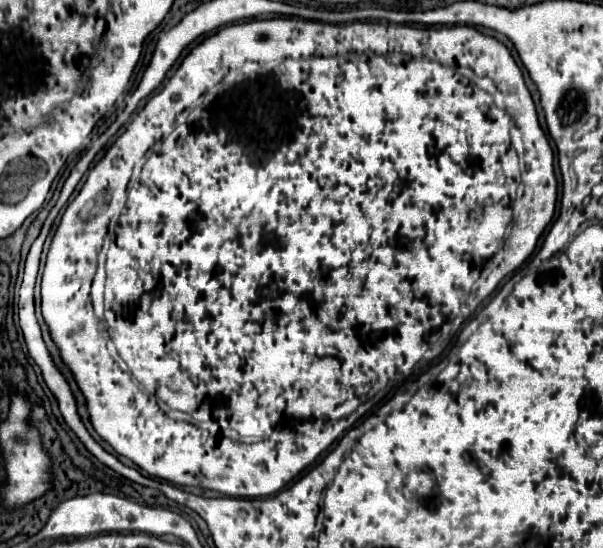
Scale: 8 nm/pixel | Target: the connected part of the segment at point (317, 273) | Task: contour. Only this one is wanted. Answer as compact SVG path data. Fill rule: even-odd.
M274 17L274 19L252 19L252 21L242 21L242 23L232 23L232 25L226 25L226 27L222 27L222 29L220 29L220 31L216 31L216 33L214 33L214 35L208 35L208 37L206 37L206 39L204 39L204 41L202 41L202 43L198 43L198 45L196 45L196 47L194 47L194 49L192 49L192 51L190 51L190 53L188 53L188 55L186 55L186 57L184 57L184 59L182 59L182 63L180 63L180 67L178 67L178 69L176 69L176 73L174 73L174 75L172 75L172 77L170 77L170 79L168 79L168 83L166 83L166 85L164 85L164 89L162 89L162 91L158 91L158 93L156 93L156 95L152 95L152 97L150 97L150 99L148 99L148 101L146 101L146 105L144 105L144 107L142 107L142 109L140 109L140 111L136 111L136 113L134 113L134 115L132 115L132 119L130 119L130 123L128 123L128 125L126 125L126 129L124 129L124 133L122 133L122 135L120 135L120 137L118 137L118 139L116 139L116 141L114 141L114 143L112 143L112 147L110 147L110 149L108 149L108 151L106 151L106 153L104 153L104 157L102 157L102 159L100 159L100 163L96 163L96 165L94 165L94 167L92 167L92 169L90 169L90 173L88 173L88 177L86 177L86 181L84 181L84 185L82 185L82 189L80 189L80 193L78 193L78 195L76 195L76 197L74 197L74 201L72 201L72 203L70 203L70 205L68 205L68 207L66 207L66 211L64 211L64 215L62 215L62 219L60 219L60 225L58 225L58 229L56 229L56 233L54 233L54 237L52 237L52 243L50 243L50 251L48 251L48 257L46 257L46 267L44 267L44 275L42 275L42 315L44 315L44 321L46 321L46 323L48 323L48 327L50 327L50 333L52 333L52 339L54 339L54 341L56 341L56 345L58 345L58 349L60 349L60 357L62 357L62 361L64 361L64 363L66 363L66 365L68 365L68 367L70 367L70 371L72 371L72 373L74 373L74 377L76 377L76 383L78 383L78 387L80 387L80 389L82 389L82 393L84 393L84 397L86 397L86 401L88 401L88 413L90 413L90 421L92 421L92 427L94 427L94 429L96 429L96 433L98 433L98 435L100 435L100 437L102 437L102 439L104 439L104 441L108 441L108 443L110 443L110 445L112 445L112 449L114 449L114 451L116 451L116 453L118 453L118 455L122 455L122 457L126 457L126 459L130 459L130 461L132 461L132 463L134 463L134 465L136 465L136 467L140 467L140 469L142 469L142 471L144 471L144 473L148 473L148 475L150 475L150 477L154 477L154 479L162 479L162 481L168 481L168 483L174 483L174 485L186 485L186 487L202 487L202 489L212 489L212 491L218 491L218 493L222 493L222 495L230 495L230 497L268 497L268 495L274 495L274 493L278 493L278 491L282 491L282 489L284 489L284 487L286 487L286 483L290 483L290 481L292 481L292 479L294 479L294 477L296 477L296 475L298 475L298 473L300 473L300 471L302 471L302 469L304 469L304 467L308 467L308 465L312 465L312 463L314 463L314 461L316 461L316 459L318 459L318 455L320 455L320 453L324 453L324 451L326 451L326 449L328 449L328 447L330 447L330 445L332 445L332 443L334 443L334 441L336 441L336 439L338 439L338 437L340 437L340 435L344 435L344 431L348 431L348 429L352 429L352 427L354 427L354 425L356 425L356 421L358 421L358 419L362 419L362 417L364 417L364 415L366 415L366 413L368 413L368 411L370 411L370 409L372 409L372 407L374 407L374 405L376 405L376 403L378 403L378 401L380 401L380 399L382 399L382 397L384 397L384 395L386 395L386 393L388 393L388 391L390 391L390 389L392 389L392 387L396 387L396 385L400 385L400 383L404 383L404 381L406 381L406 379L410 379L410 377L412 377L412 375L414 375L414 373L416 373L416 371L420 371L420 369L422 369L422 367L426 367L426 365L428 365L428 363L430 363L430 361L432 361L432 359L436 359L436 357L438 357L438 355L440 355L440 353L442 353L442 351L444 351L444 349L446 349L446 347L448 347L448 343L450 343L450 339L452 339L452 337L454 337L454 335L456 335L456 333L458 333L458 329L460 329L460 327L462 327L462 323L464 323L464 321L466 321L466 319L468 319L468 317L470 317L470 315L472 315L472 313L474 313L474 311L476 311L476 307L478 307L478 305L480 305L480 303L482 303L482 301L484 301L484 299L486 299L486 297L488 297L488 295L490 295L490 293L492 293L492 291L494 291L494 289L496 289L496 287L498 287L498 283L500 283L500 281L502 281L502 277L506 277L506 275L508 275L508 273L512 273L512 271L514 271L514 269L518 269L518 267L520 267L520 265L522 265L522 263L524 263L524 261L526 261L526 259L528 259L528 257L530 257L530 255L532 255L532 251L534 251L534 247L536 247L536 243L538 243L538 237L540 237L540 235L542 235L542 231L544 231L544 229L546 229L546 225L548 225L548 223L550 223L550 221L552 221L552 217L554 217L554 209L556 209L556 197L558 197L558 191L556 191L556 189L558 189L558 183L556 183L556 175L554 175L554 153L552 153L552 149L550 149L550 143L548 143L548 139L546 139L546 135L544 135L544 131L542 131L542 129L540 129L540 123L538 123L538 117L536 117L536 107L534 107L534 103L532 103L532 97L530 97L530 91L528 91L528 87L526 87L526 83L524 83L524 77L522 77L522 71L520 71L520 67L518 67L518 65L516 65L516 61L514 61L514 57L512 57L512 53L510 53L510 49L508 49L508 47L506 47L506 45L504 45L504 43L500 43L500 41L498 41L498 39L494 39L494 37L490 37L490 35L484 35L484 33L480 33L480 31L478 31L478 29L476 29L476 28L475 28L475 27L470 27L470 25L456 25L456 27L452 27L452 25L450 25L450 27L438 27L438 29L436 29L436 27L424 27L424 29L420 29L420 27L410 27L410 25L396 25L396 23L380 23L380 21L356 21L356 23L342 23L342 25L338 25L338 23L336 23L336 25L332 25L332 23L322 23L322 21L308 21L308 19L296 19L296 17ZM248 61L258 61L258 63L264 63L264 67L262 67L262 81L258 81L258 79L260 79L260 69L252 69L252 73L244 73L244 65L246 65L246 63L248 63ZM480 75L482 75L482 77L490 77L490 79L492 79L492 81L494 81L494 83L496 83L496 89L498 89L498 91L500 91L500 93L502 93L502 95L504 95L504 97L508 97L508 111L506 111L506 109L498 109L498 107L494 107L494 103L492 103L492 97L490 97L490 95L488 95L488 93L484 93L484 91L482 91L482 89L480 89ZM180 113L182 113L182 121L188 121L188 119L190 119L190 117L192 117L192 121L188 121L188 125L186 125L186 129L176 129L176 117L178 117L178 115L180 115ZM510 123L516 123L516 127L518 127L518 129L520 129L520 133L522 133L522 139L524 139L524 147L526 147L526 157L524 157L524 159L526 159L526 167L524 167L524 173L522 173L522 183L524 183L524 197L522 197L522 203L520 203L520 211L518 211L518 215L516 215L516 217L514 217L514 211L512 211L512 207L510 207L510 203L512 203L512 195L514 195L514 193L516 193L516 187L518 187L518 183L520 183L520 165L518 165L518 157L516 157L516 151L514 151L514 149L512 149L512 145L510 145L510 137L508 137L508 131L510 131L510 127L512 127L512 125L510 125ZM111 229L114 229L114 241L112 241L112 245L110 245L110 243L111 243L111 238L110 238L110 237L109 237L109 235L108 235L108 234L109 234L109 231L110 231L110 230L111 230ZM504 245L506 245L506 253L498 253L498 251L500 251L500 249L502 249L502 247L504 247Z

